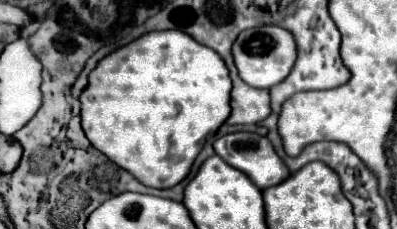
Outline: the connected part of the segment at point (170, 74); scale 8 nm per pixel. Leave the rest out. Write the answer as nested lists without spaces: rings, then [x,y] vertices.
[[[182,30],[146,32],[130,44],[104,56],[88,74],[88,86],[80,94],[82,130],[94,148],[126,168],[150,188],[170,188],[186,178],[202,148],[200,142],[212,136],[230,116],[230,74],[224,60],[208,46],[198,44]]]

